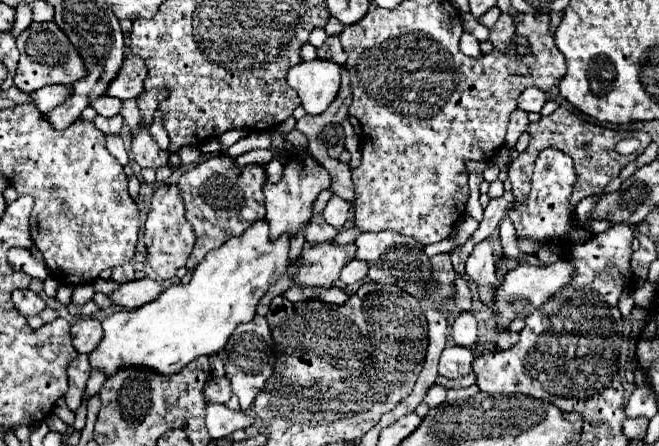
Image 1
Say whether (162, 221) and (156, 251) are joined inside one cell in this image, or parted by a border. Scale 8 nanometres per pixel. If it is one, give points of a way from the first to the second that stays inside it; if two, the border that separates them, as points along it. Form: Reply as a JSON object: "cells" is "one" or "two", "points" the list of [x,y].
{"cells":"one","points":[[157,235]]}

